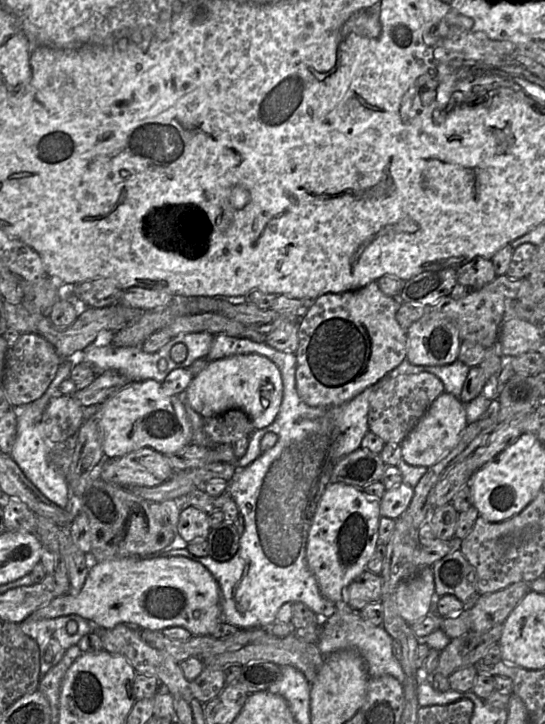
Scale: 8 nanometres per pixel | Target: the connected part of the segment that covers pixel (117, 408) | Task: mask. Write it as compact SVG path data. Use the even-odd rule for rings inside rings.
M155 380L136 381L123 387L101 405L98 418L104 432L105 459L122 457L142 448L168 455L191 443L191 424L183 404Z

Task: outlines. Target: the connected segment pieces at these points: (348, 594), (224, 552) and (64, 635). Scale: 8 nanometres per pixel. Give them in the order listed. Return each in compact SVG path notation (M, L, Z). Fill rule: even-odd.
M364 571L344 590L343 601L356 611L366 605L380 602L382 595L382 578L371 571Z
M223 521L218 526L211 528L207 537L208 556L219 562L230 560L239 549L240 538L241 535L233 522Z
M75 614L53 619L25 619L20 626L39 646L41 677L62 659L68 648L77 645L83 636L96 628L92 622ZM51 639L59 642L60 648L55 654L50 649Z

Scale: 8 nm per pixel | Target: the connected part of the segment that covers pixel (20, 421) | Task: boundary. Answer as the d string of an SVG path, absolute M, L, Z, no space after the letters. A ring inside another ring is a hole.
M63 359L54 380L39 399L14 407L17 418L17 436L10 455L41 493L61 508L69 506L69 486L64 475L51 463L50 458L56 448L63 448L70 442L51 441L45 435L44 422L40 423L40 420L49 401L54 397L63 395L59 386L62 381L70 377L75 361Z

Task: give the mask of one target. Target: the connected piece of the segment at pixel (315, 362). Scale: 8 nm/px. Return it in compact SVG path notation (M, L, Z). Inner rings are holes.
M376 281L357 289L326 293L316 298L307 313L298 321L296 390L301 400L312 407L341 405L377 384L405 360L407 332L396 319L398 308L398 298L384 294Z

